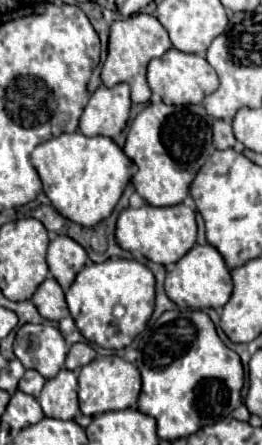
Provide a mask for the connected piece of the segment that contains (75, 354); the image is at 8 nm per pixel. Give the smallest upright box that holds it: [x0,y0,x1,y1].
[65,343,95,369]

